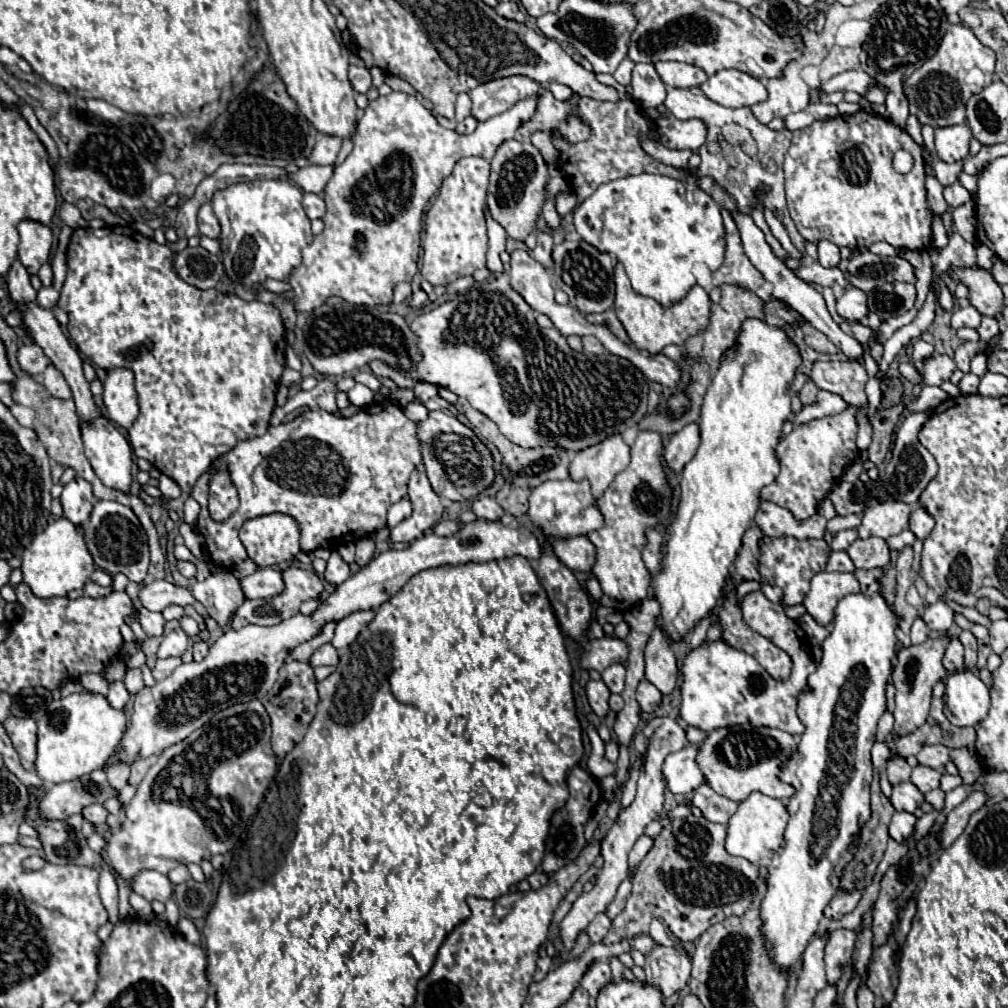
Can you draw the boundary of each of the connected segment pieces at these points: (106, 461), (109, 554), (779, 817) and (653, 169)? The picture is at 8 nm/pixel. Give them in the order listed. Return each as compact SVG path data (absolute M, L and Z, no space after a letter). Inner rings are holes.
M96 417L88 423L80 423L82 429L82 441L84 441L84 453L94 469L94 473L102 479L104 485L120 489L120 491L130 491L130 481L132 481L132 447L126 441L126 437L106 419L106 417Z
M98 499L94 503L90 521L84 525L86 531L86 541L88 541L88 549L94 557L94 563L104 569L110 575L116 573L124 573L130 581L142 583L148 571L148 563L150 563L150 553L148 553L148 541L146 541L146 533L140 525L140 521L136 519L136 515L132 513L130 507L118 503L118 501L104 501Z
M752 793L748 799L744 799L738 805L738 811L732 815L728 823L728 837L726 837L726 851L730 855L744 857L752 863L758 861L768 861L772 859L774 851L782 845L782 835L788 823L788 811L786 805L780 799L762 795L762 793Z
M590 97L580 99L580 117L592 125L592 137L588 141L582 141L580 145L564 145L564 141L552 139L554 147L560 151L560 169L564 177L570 181L574 193L578 195L578 203L584 201L584 197L590 197L598 185L628 177L628 175L640 175L640 173L664 173L668 177L680 177L688 179L686 171L672 169L660 161L652 161L642 149L640 149L640 129L644 133L652 131L650 119L644 115L644 111L634 103L634 99L628 101L596 101Z

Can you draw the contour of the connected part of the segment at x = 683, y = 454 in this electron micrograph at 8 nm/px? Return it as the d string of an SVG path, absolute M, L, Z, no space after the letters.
M690 423L678 433L672 435L668 445L664 447L664 459L668 467L676 473L684 469L684 465L694 457L696 449L700 445L700 427L698 423Z

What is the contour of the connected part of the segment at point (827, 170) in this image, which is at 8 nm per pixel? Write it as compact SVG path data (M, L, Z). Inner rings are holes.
M858 111L850 117L840 115L828 121L814 121L812 125L794 131L792 145L784 161L784 175L790 217L796 223L800 235L810 243L828 239L838 247L848 247L852 253L856 253L858 247L870 247L876 241L886 241L896 249L918 251L932 245L930 225L934 213L926 203L922 149L910 139L904 129L880 115ZM898 149L906 149L914 157L914 167L906 175L896 173L892 167L892 155Z

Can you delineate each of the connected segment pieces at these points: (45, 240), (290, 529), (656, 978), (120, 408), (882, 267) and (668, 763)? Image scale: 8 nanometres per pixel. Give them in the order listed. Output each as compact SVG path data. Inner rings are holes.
M24 219L18 225L20 231L20 245L18 257L28 273L38 273L38 269L48 261L50 247L52 247L52 229L40 221Z
M268 513L246 521L240 541L258 567L274 567L300 553L300 527L290 515Z
M664 945L652 949L652 953L646 957L648 983L654 985L662 993L662 997L680 993L686 987L690 979L690 967L692 965L688 957Z
M112 369L104 381L104 407L106 417L116 425L128 429L138 417L138 401L134 389L134 377L130 369Z
M870 251L852 255L844 273L848 273L848 279L852 281L852 285L862 291L872 291L874 287L884 285L884 281L916 283L914 267L906 259L902 259L898 255L896 257L880 257Z
M686 745L684 749L670 753L666 757L662 773L672 793L692 793L706 781L696 763L696 753L698 753L696 747Z

